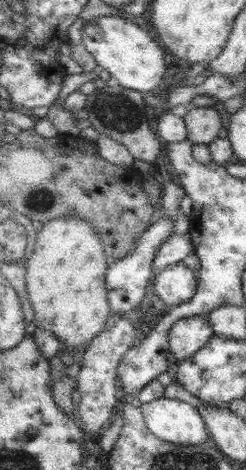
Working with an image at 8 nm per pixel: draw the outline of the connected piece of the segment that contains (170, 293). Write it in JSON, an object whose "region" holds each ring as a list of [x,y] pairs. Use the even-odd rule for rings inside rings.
{"region":[[[183,261],[169,265],[155,276],[154,289],[168,306],[187,302],[197,290],[196,271],[187,267]]]}

